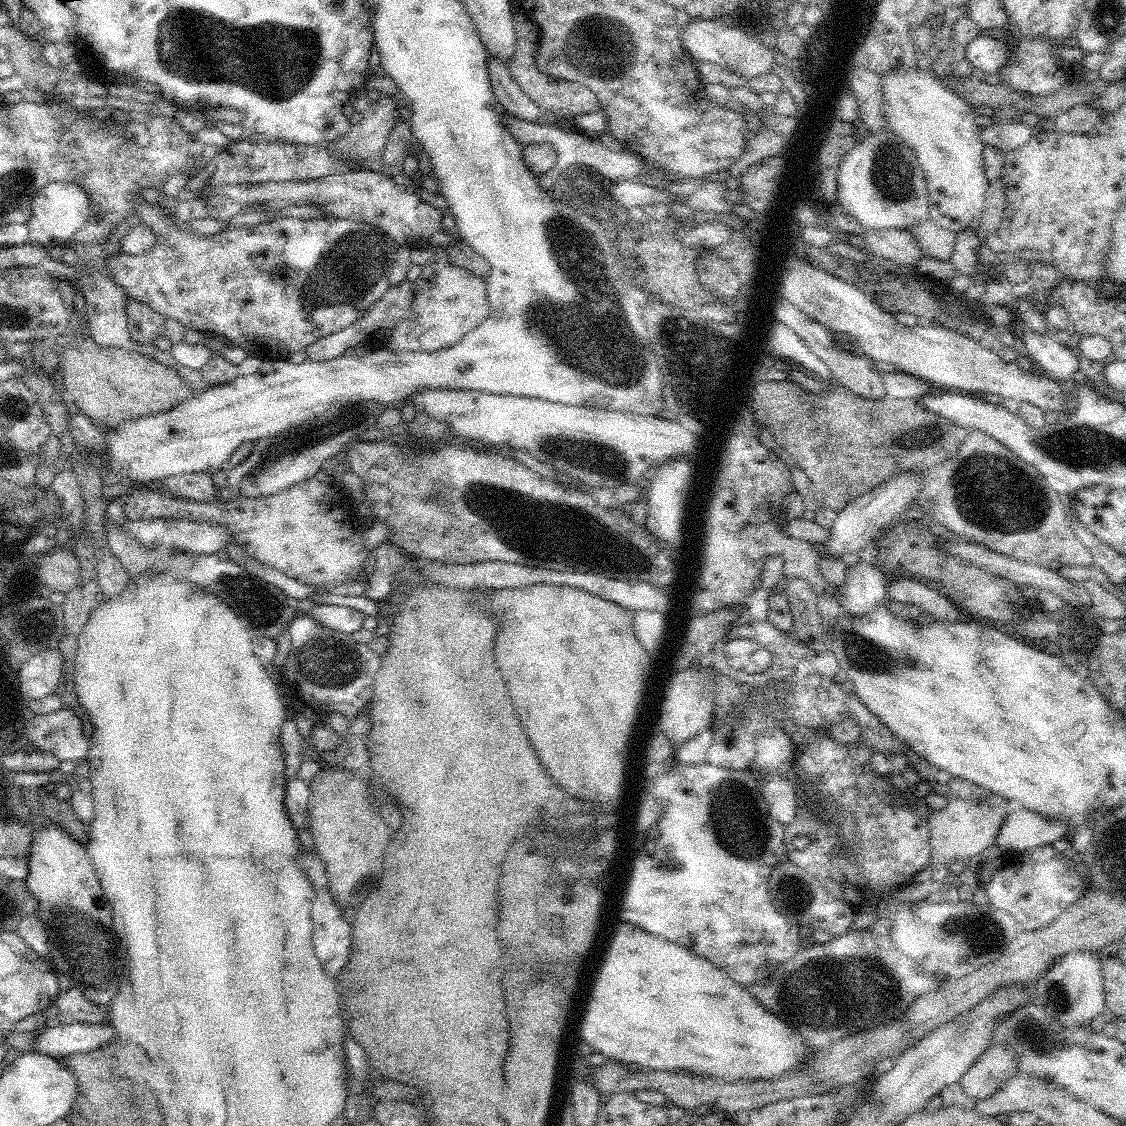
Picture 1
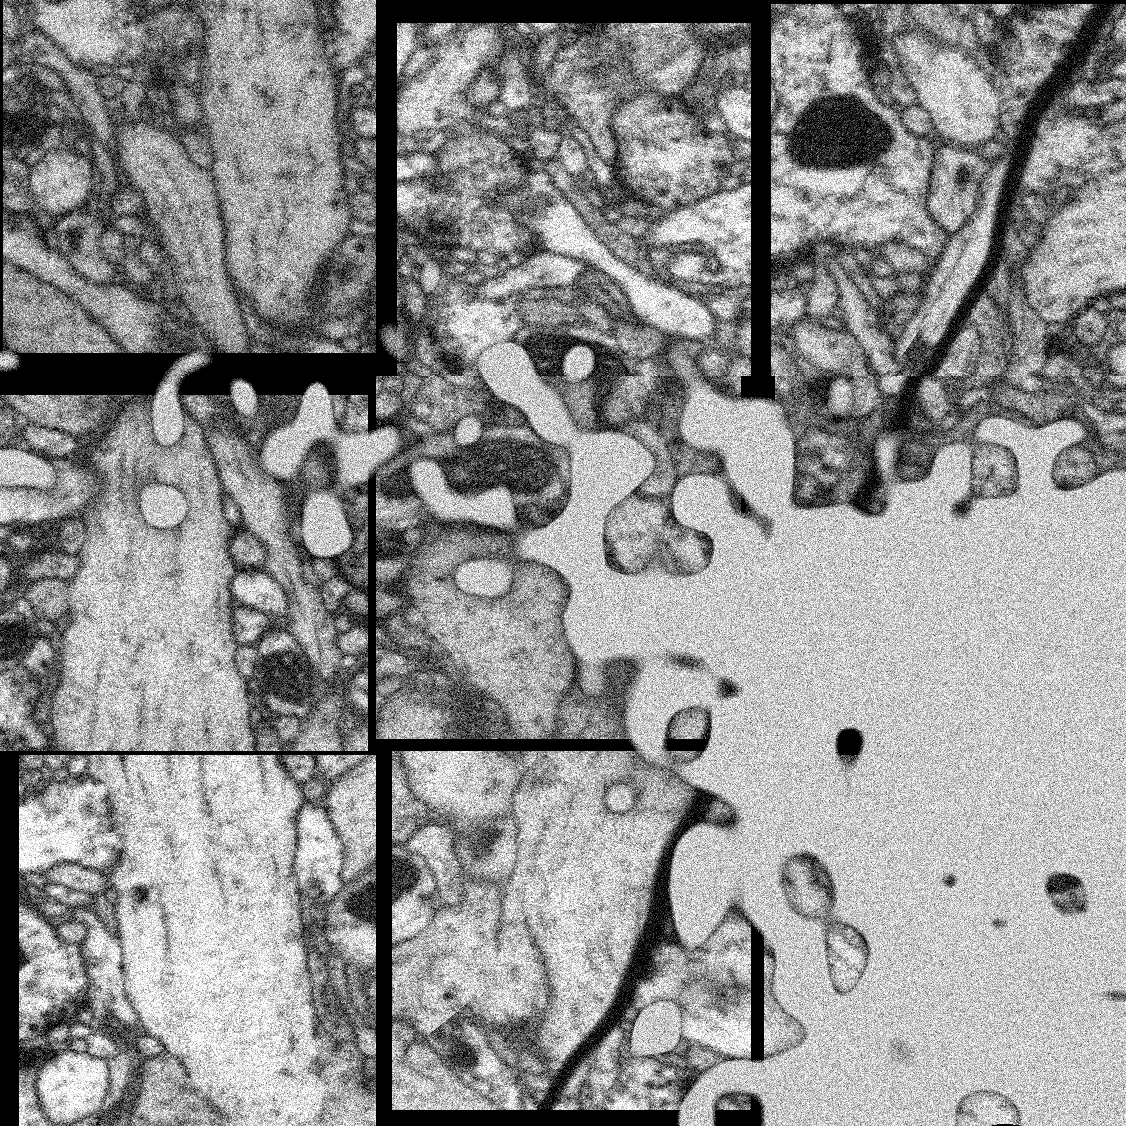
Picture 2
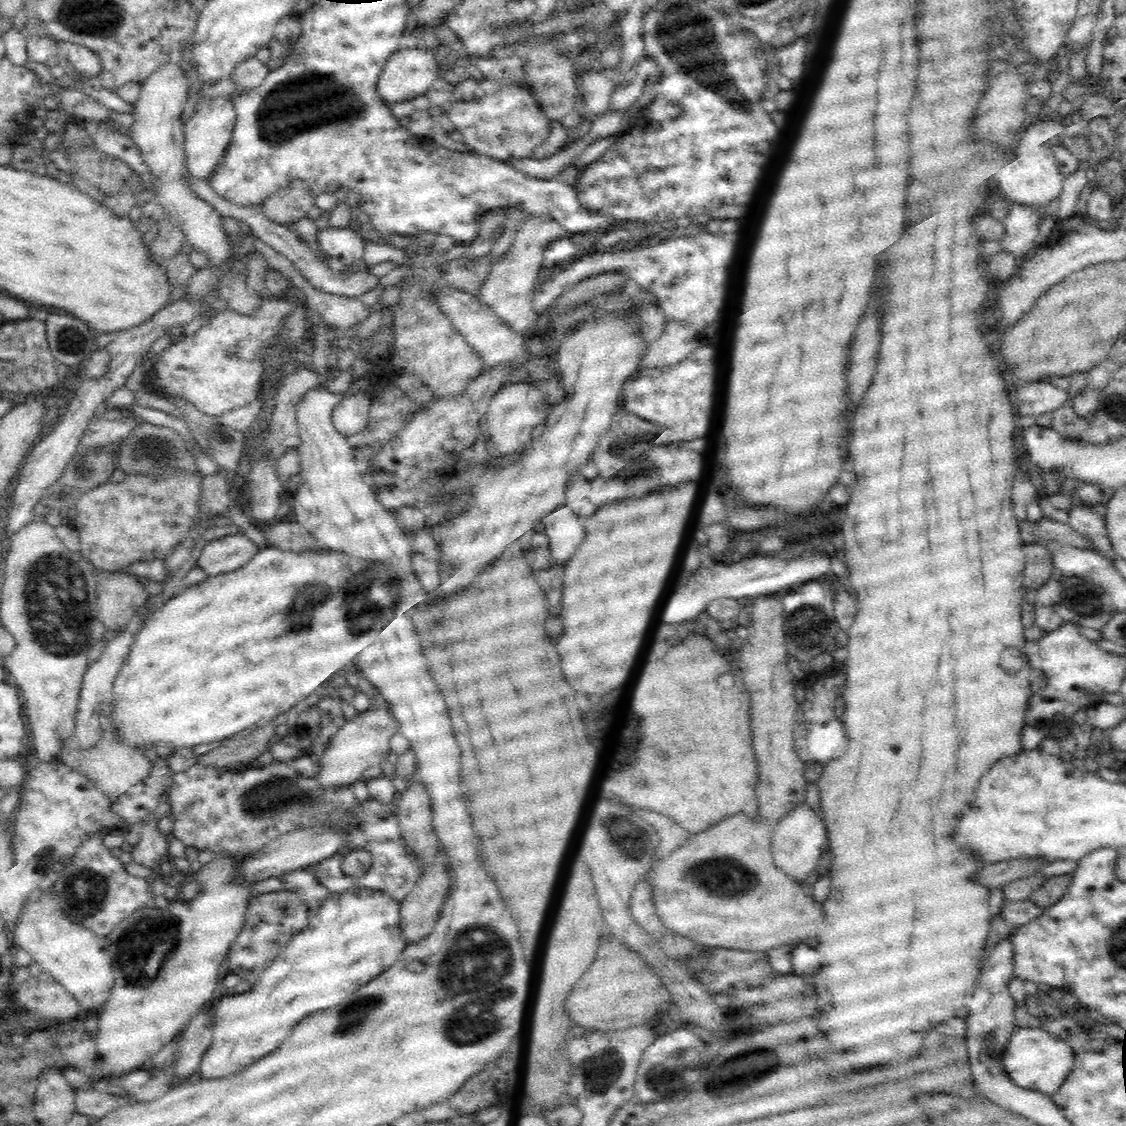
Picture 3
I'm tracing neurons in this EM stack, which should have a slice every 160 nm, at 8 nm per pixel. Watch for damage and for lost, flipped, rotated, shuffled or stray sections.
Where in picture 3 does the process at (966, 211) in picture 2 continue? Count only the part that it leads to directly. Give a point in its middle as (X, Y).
(209, 130)

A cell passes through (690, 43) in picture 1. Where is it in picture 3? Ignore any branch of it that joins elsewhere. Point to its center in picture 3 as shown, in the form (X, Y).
(409, 74)

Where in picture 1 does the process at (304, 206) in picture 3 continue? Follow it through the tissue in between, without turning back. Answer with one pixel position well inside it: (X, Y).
(897, 246)

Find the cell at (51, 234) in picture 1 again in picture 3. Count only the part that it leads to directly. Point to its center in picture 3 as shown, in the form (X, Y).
(1025, 169)

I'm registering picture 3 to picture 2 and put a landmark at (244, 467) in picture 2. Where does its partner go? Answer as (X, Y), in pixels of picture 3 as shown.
(838, 431)

